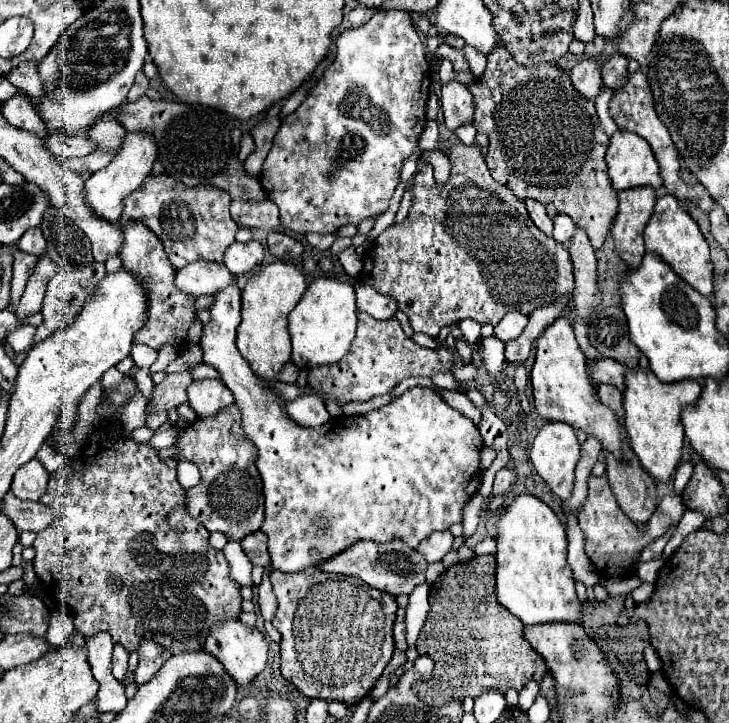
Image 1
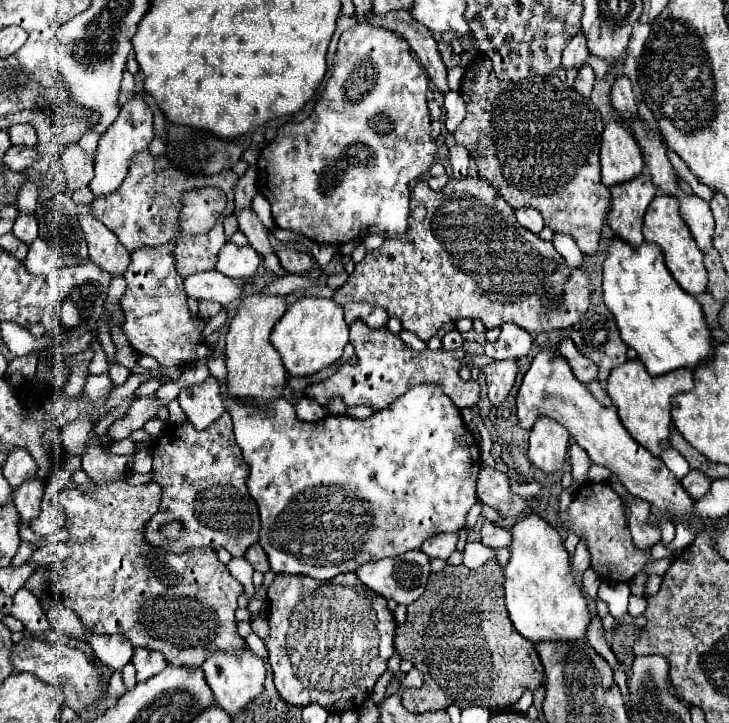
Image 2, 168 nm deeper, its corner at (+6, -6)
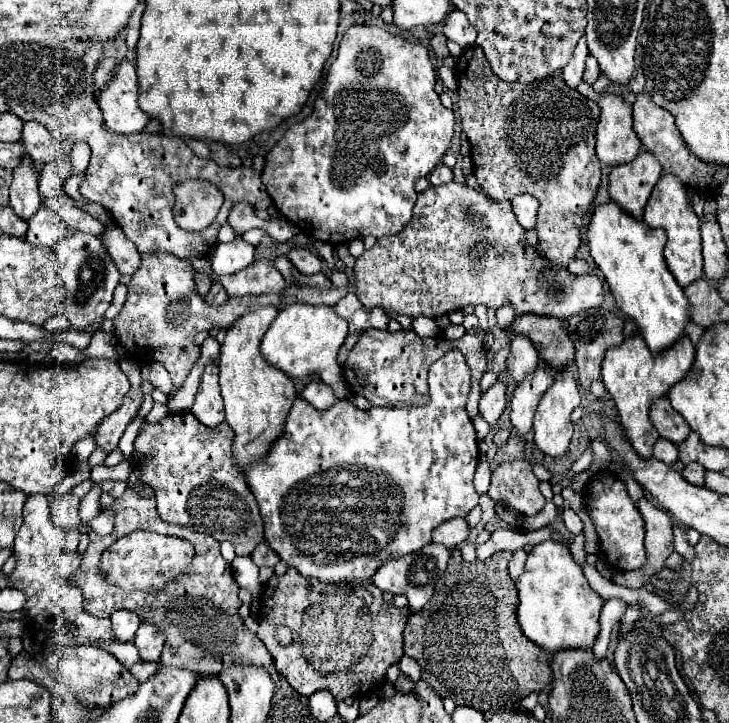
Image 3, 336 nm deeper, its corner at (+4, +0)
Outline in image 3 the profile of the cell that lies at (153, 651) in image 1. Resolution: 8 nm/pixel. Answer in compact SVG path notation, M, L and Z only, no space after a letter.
M141 623L139 625L137 635L135 635L135 647L139 649L141 661L159 663L163 643L165 643L165 637L155 625L151 625L151 623Z

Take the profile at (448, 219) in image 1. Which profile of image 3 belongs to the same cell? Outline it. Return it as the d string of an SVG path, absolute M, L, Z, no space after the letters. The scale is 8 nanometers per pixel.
M451 181L447 185L431 185L423 193L413 207L411 223L399 235L387 235L377 239L375 247L363 251L363 255L355 263L355 279L341 289L319 289L319 287L287 287L283 295L287 295L287 303L329 303L335 305L349 291L355 291L359 301L365 307L383 307L385 311L407 315L411 319L425 315L429 319L437 319L441 315L463 311L469 305L485 305L491 309L499 309L507 303L513 305L515 315L541 315L541 317L557 317L567 321L581 311L599 307L603 301L603 281L593 275L573 275L565 267L557 269L545 259L533 245L525 241L525 229L515 219L511 211L511 201L495 201L469 187L465 183Z

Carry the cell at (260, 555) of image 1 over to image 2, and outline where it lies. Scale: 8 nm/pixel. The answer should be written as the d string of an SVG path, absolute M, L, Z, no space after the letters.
M255 543L255 545L249 547L249 551L245 553L245 559L255 567L255 571L261 571L261 573L269 571L267 555L265 555L265 551L263 551L263 547L259 543Z

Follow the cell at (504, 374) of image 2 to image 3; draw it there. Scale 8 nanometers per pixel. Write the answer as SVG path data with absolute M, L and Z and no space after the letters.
M497 379L497 383L495 383L487 393L481 395L479 413L483 415L483 419L485 419L489 425L495 425L497 419L501 417L503 409L505 409L505 403L507 403L505 389L507 389L505 379Z

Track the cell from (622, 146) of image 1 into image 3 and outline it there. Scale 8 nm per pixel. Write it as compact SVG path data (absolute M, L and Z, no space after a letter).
M617 95L599 99L601 115L597 123L597 157L603 165L629 163L641 151L641 143L631 127L631 105Z

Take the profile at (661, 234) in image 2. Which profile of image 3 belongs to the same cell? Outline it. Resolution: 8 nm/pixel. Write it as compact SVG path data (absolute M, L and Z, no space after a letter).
M663 175L651 197L649 203L645 205L645 215L643 221L649 227L661 227L667 231L667 245L665 245L665 261L667 267L671 269L673 277L677 279L677 283L681 287L691 285L693 281L701 279L703 273L703 257L701 257L701 235L699 235L699 217L695 215L693 207L691 207L691 193L689 189L671 175Z

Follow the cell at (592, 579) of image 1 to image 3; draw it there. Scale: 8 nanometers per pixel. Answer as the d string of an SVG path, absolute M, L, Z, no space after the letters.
M565 507L563 511L563 521L565 521L565 527L573 533L573 535L579 535L583 531L583 521L577 517L577 513L569 507Z

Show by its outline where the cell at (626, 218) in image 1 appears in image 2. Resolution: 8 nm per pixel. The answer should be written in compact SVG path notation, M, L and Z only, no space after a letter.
M647 171L633 177L631 181L617 183L609 187L611 191L611 211L607 221L617 237L631 245L643 243L643 215L657 195L657 189Z

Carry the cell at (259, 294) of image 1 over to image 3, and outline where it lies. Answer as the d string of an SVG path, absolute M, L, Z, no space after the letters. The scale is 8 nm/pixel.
M275 305L255 307L227 329L227 337L221 345L219 383L221 383L227 423L235 431L233 457L239 469L247 469L249 463L261 459L267 453L269 445L283 431L285 417L295 399L295 385L291 377L287 377L281 369L267 363L259 351L261 339L269 329L269 325L273 323L273 319L277 317L277 313L279 309Z

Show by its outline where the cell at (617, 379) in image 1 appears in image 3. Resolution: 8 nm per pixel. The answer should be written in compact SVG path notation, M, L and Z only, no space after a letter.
M523 315L523 319L515 317L509 333L529 337L539 351L539 359L557 369L575 363L575 345L569 339L569 329L559 319L539 315Z

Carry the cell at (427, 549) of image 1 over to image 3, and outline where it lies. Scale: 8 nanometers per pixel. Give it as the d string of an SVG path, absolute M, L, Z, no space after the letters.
M449 519L435 527L433 531L433 543L445 545L445 547L457 547L469 537L469 527L465 519Z

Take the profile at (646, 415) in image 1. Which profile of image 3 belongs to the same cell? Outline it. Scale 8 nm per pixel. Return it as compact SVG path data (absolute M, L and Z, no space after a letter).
M635 335L635 337L625 339L623 347L613 347L611 351L607 351L607 355L601 363L603 383L615 401L619 421L625 429L625 435L631 441L631 445L635 447L635 451L639 451L639 455L645 459L653 455L653 445L659 439L659 433L651 433L653 423L649 419L649 409L657 399L667 395L671 385L675 385L689 373L693 357L695 357L695 347L691 345L689 339L683 339L683 343L679 343L679 347L673 347L671 351L667 351L667 355L651 355L651 351L647 351L647 345L643 343L643 339L639 339L639 335Z

